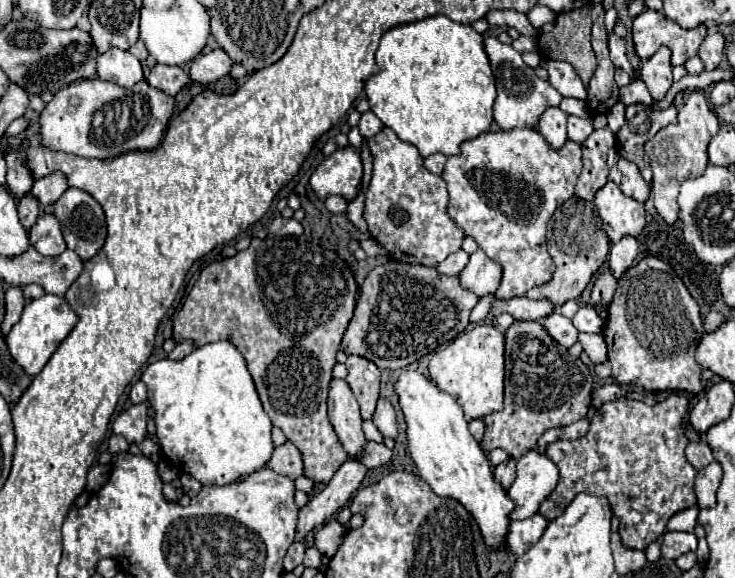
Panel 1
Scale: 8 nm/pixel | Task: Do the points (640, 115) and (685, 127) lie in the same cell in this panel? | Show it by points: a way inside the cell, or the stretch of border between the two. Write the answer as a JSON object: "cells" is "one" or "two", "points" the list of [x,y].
{"cells":"two","points":[[650,183],[653,178],[653,172],[645,157],[644,144],[662,128],[677,122],[677,109]]}

